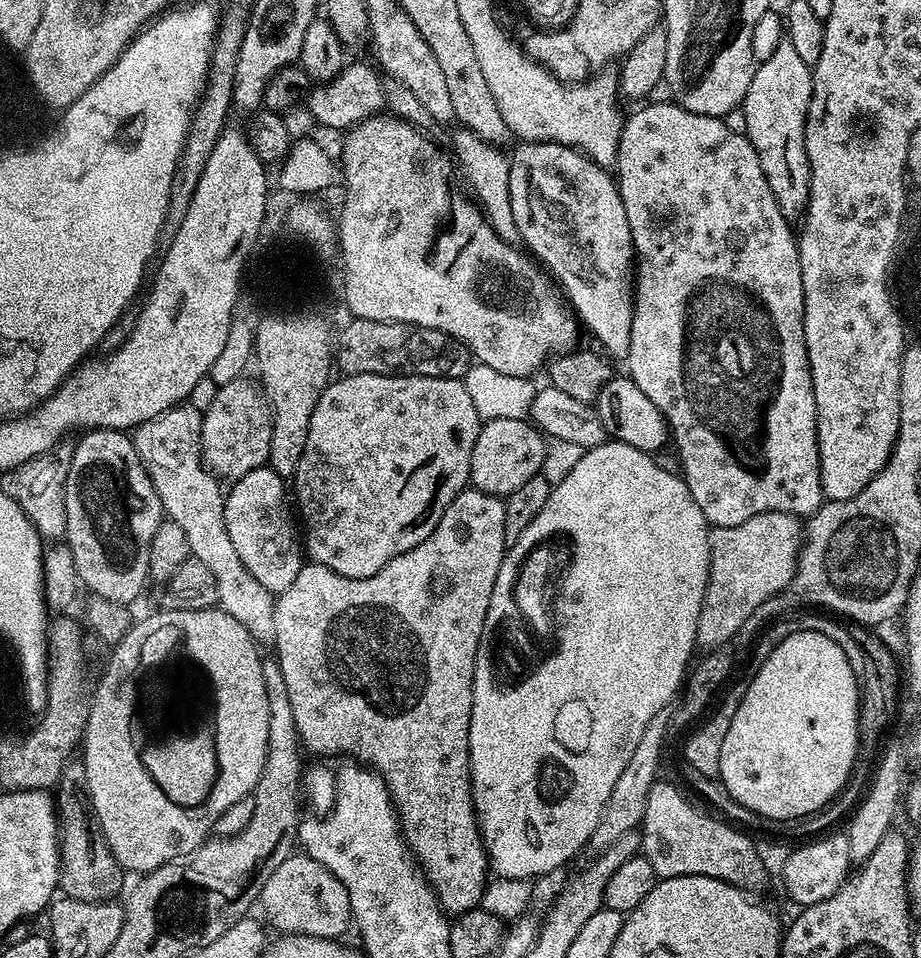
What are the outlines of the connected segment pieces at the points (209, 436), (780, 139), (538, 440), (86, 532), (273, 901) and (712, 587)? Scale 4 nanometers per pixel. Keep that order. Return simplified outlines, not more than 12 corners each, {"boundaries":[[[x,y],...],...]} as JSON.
{"boundaries":[[[247,378],[203,409],[203,462],[235,482],[267,465],[268,397]],[[787,38],[759,61],[742,110],[790,222],[810,194],[812,68]],[[527,419],[480,425],[471,487],[506,498],[543,473],[546,440]],[[133,437],[75,441],[66,543],[79,583],[125,606],[164,507]],[[288,856],[258,904],[277,933],[335,940],[350,894],[326,866]],[[802,524],[712,528],[696,643],[720,650],[796,578]]]}

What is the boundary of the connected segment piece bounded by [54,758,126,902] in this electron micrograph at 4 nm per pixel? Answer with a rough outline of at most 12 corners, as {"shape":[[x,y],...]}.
{"shape":[[69,759],[54,792],[60,883],[78,902],[115,901],[126,873],[98,835]]}

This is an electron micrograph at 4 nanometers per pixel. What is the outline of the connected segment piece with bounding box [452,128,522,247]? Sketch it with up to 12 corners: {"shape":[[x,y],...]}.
{"shape":[[458,128],[452,148],[500,241],[521,245],[511,159]]}

